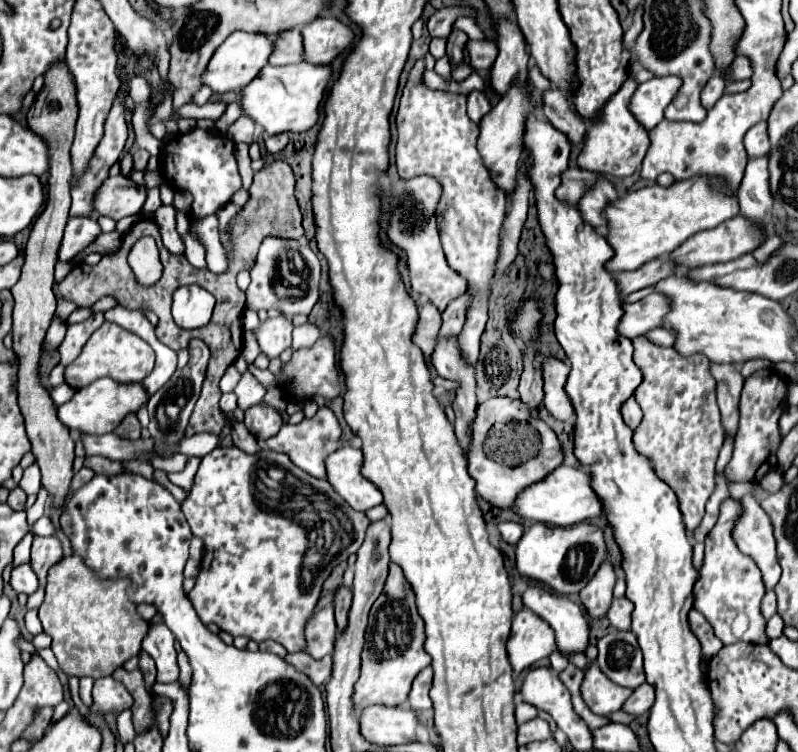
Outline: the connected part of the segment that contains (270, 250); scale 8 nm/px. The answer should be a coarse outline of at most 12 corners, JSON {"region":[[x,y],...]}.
{"region":[[265,238],[253,310],[309,314],[321,264],[309,244]]}

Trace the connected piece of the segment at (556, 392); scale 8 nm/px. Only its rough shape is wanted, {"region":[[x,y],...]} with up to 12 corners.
{"region":[[553,356],[541,360],[545,408],[553,418],[573,422],[565,392],[569,366]]}

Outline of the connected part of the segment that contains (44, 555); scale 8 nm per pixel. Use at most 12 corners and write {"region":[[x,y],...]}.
{"region":[[35,536],[31,568],[45,588],[47,572],[63,558],[61,542]]}

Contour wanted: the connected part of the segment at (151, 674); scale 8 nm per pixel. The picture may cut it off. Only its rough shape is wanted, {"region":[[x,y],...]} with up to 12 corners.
{"region":[[141,652],[141,664],[147,690],[155,684],[155,662],[147,652]]}

